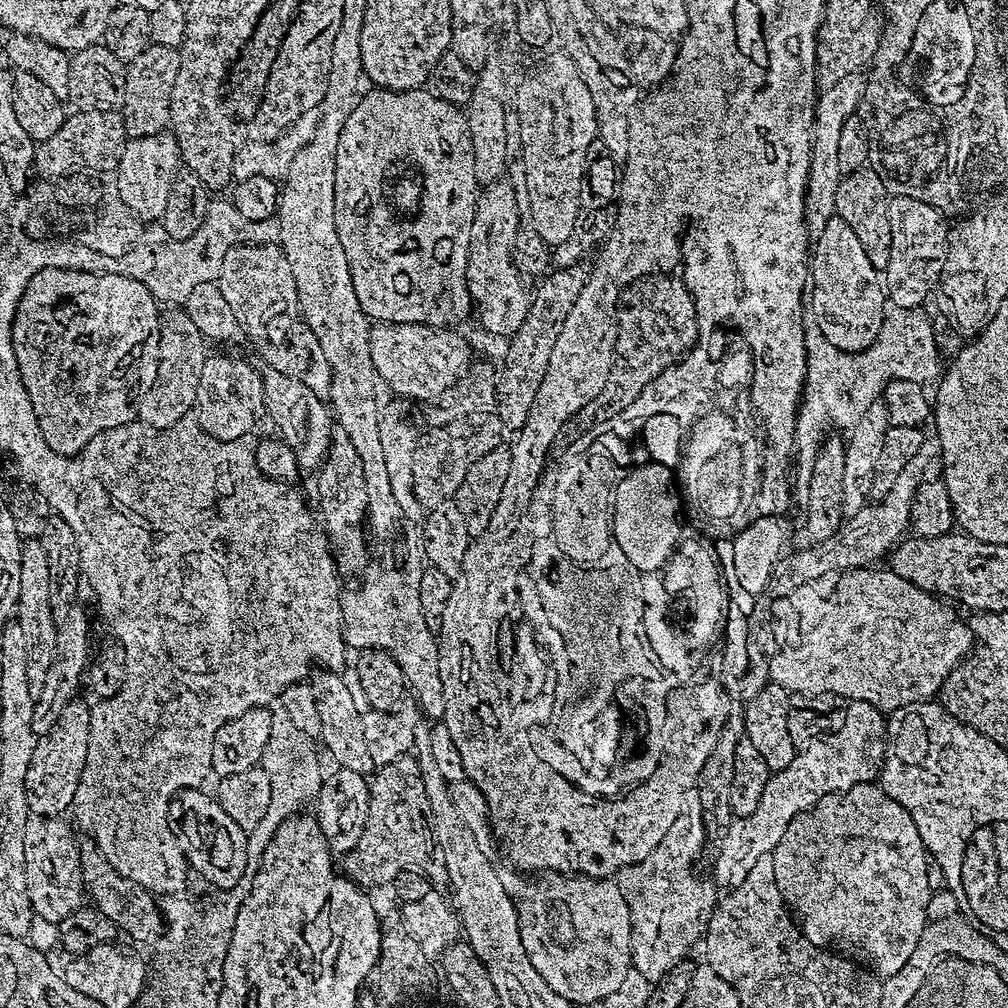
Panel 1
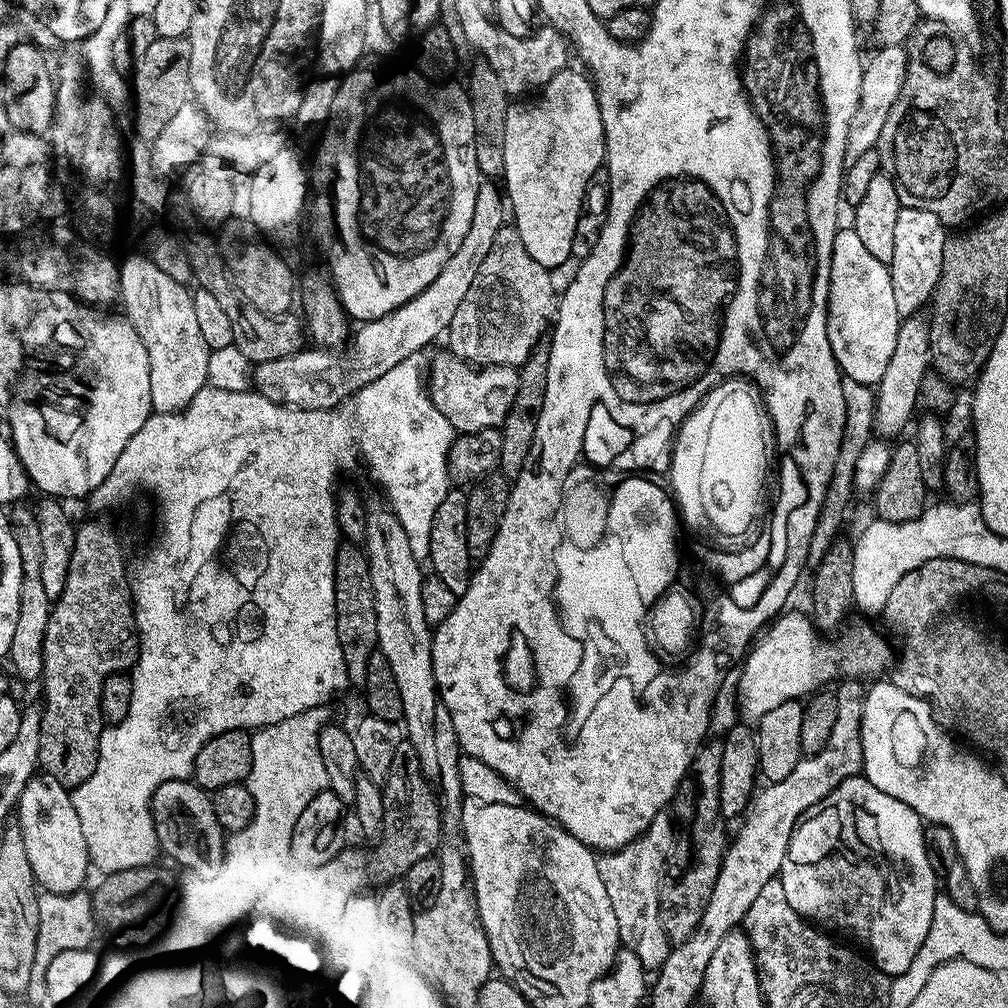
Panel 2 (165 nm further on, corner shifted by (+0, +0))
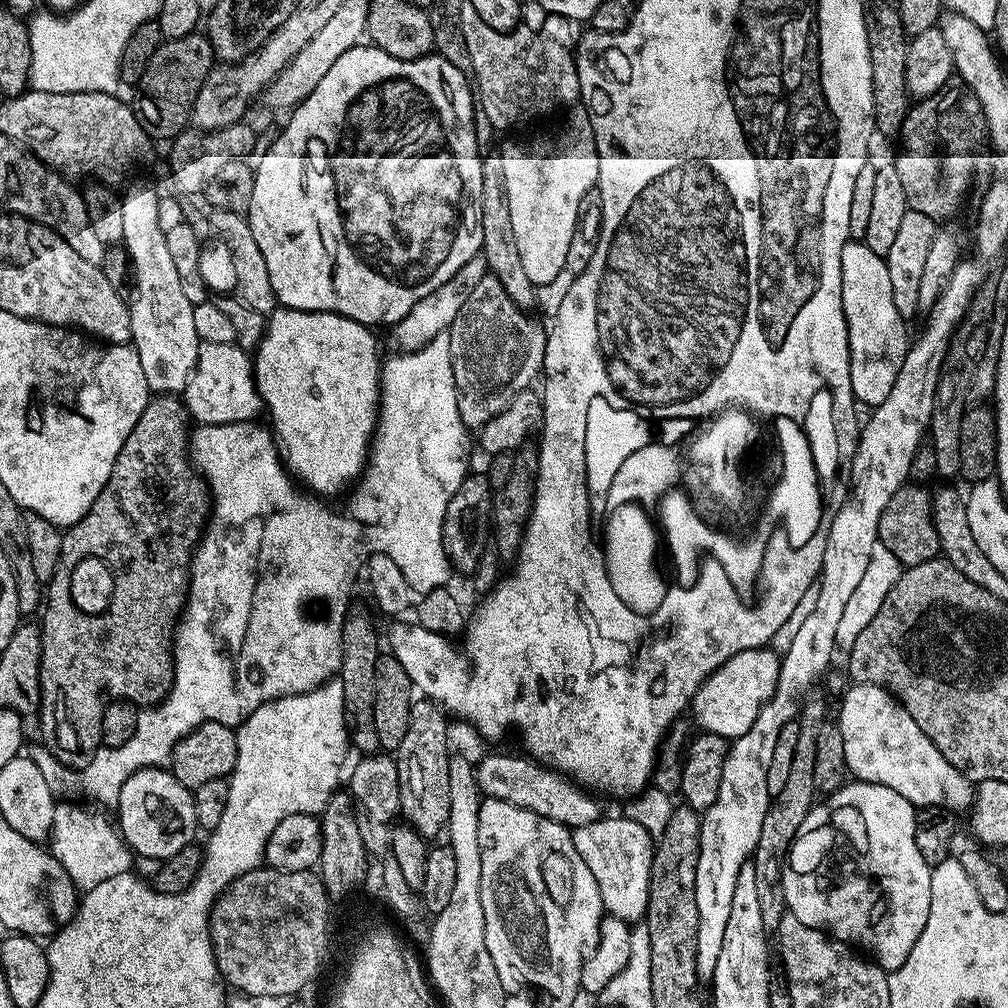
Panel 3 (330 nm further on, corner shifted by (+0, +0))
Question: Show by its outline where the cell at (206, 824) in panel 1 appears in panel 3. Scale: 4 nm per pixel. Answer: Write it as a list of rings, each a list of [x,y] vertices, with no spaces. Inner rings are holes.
[[[143,768],[123,783],[116,805],[120,820],[118,830],[135,855],[158,858],[163,862],[195,841],[200,827],[192,793],[166,768]]]

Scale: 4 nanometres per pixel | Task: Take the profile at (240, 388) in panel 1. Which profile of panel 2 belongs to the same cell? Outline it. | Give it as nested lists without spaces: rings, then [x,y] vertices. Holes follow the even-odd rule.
[[[492,182],[481,183],[474,198],[474,218],[470,218],[470,230],[466,230],[462,246],[458,246],[450,262],[446,262],[438,278],[434,278],[426,290],[390,310],[390,314],[382,318],[363,321],[357,327],[360,329],[357,332],[355,329],[339,350],[305,346],[289,356],[255,365],[255,391],[261,392],[270,402],[286,404],[290,408],[338,408],[349,398],[355,397],[362,386],[374,382],[374,378],[382,378],[382,374],[398,366],[398,362],[406,362],[406,358],[425,351],[429,347],[427,344],[434,343],[439,336],[441,339],[454,318],[454,310],[458,310],[462,298],[466,298],[466,290],[470,290],[470,282],[474,282],[478,266],[482,266],[486,254],[490,254],[490,246],[494,246],[498,230],[505,227],[506,208],[502,203],[501,189],[495,186]]]

